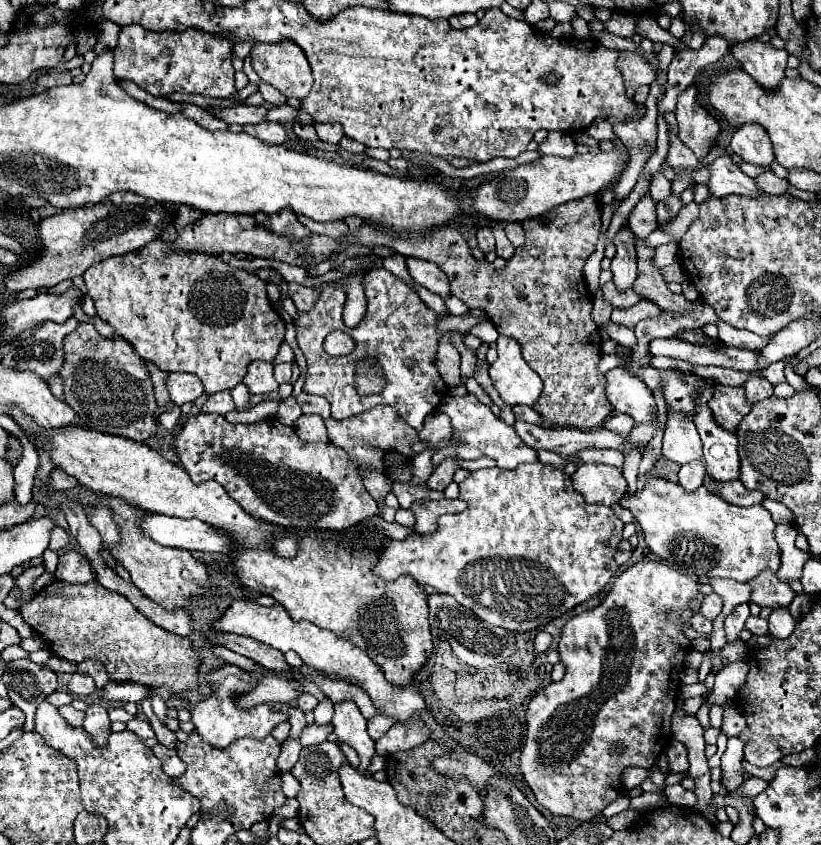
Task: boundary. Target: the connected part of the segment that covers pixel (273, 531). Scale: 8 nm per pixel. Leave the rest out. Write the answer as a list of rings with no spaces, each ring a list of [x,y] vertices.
[[[18,407],[8,409],[6,415],[10,415],[20,425],[20,429],[32,433],[36,445],[50,453],[52,463],[64,473],[76,477],[84,487],[100,495],[118,495],[126,499],[130,505],[140,507],[148,513],[164,513],[182,519],[194,517],[206,521],[212,527],[228,531],[236,545],[236,553],[232,557],[236,575],[246,587],[258,593],[272,595],[276,603],[280,603],[294,621],[310,621],[314,625],[320,625],[322,629],[332,629],[338,637],[350,639],[356,647],[368,653],[368,657],[384,671],[384,677],[392,685],[400,685],[400,687],[410,685],[414,675],[428,661],[428,655],[432,653],[432,633],[428,625],[428,605],[426,605],[428,595],[410,577],[398,577],[396,581],[380,581],[380,577],[372,577],[372,561],[376,561],[376,549],[380,549],[380,545],[386,539],[386,535],[380,533],[378,529],[368,529],[364,523],[360,523],[344,533],[338,531],[336,533],[326,531],[314,535],[302,533],[300,553],[294,559],[280,559],[274,557],[272,553],[272,541],[284,535],[282,527],[276,527],[272,523],[262,523],[250,517],[240,505],[236,505],[232,497],[228,497],[228,493],[216,481],[206,481],[198,485],[192,483],[188,473],[182,467],[166,461],[160,453],[156,453],[148,445],[124,437],[116,437],[116,435],[106,435],[78,425],[68,425],[60,429],[42,429],[40,425],[36,425],[36,421],[32,421],[30,415],[22,413],[22,409]]]

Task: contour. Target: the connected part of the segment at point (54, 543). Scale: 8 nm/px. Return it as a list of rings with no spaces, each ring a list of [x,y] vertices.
[[[56,527],[52,529],[52,535],[50,535],[50,549],[54,551],[64,551],[70,547],[70,537],[68,533],[62,529],[62,527]]]

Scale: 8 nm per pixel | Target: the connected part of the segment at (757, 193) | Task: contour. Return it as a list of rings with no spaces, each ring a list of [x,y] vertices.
[[[730,155],[716,159],[710,165],[710,181],[708,189],[714,197],[726,197],[726,195],[744,195],[744,197],[762,197],[764,191],[758,189],[756,181],[740,171],[738,165],[732,163]]]

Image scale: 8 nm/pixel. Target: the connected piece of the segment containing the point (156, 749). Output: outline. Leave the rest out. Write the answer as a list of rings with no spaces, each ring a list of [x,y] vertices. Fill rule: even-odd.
[[[156,743],[156,745],[152,747],[152,753],[156,753],[156,757],[160,759],[162,769],[164,769],[164,773],[166,773],[168,777],[176,777],[176,775],[180,775],[180,773],[184,771],[184,763],[180,761],[180,757],[176,755],[174,749],[168,749],[168,747],[164,747],[162,743]]]

